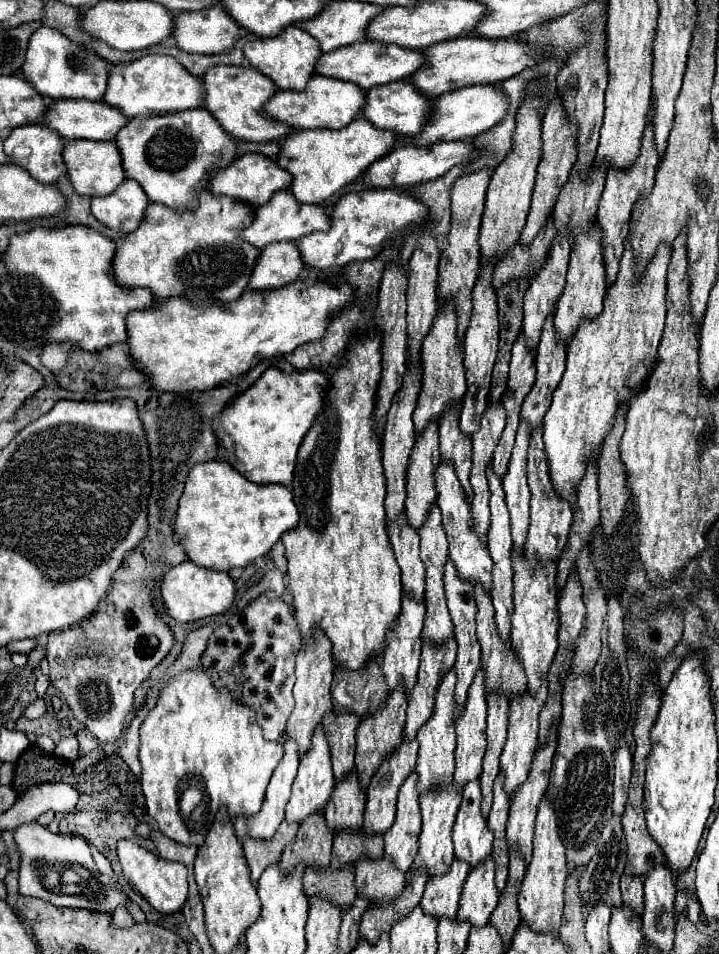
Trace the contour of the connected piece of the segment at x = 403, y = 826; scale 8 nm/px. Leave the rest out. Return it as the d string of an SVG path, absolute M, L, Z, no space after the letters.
M411 771L399 789L395 823L385 833L385 855L389 855L389 859L393 859L401 871L407 871L415 861L419 833L421 809L417 801L417 771Z

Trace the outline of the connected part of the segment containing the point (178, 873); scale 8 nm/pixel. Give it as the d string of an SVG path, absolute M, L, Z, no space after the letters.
M121 839L117 843L117 857L123 867L125 881L133 885L149 901L151 907L155 907L161 913L177 913L183 907L187 899L187 867L185 865L181 865L179 861L167 861L163 857L157 857L129 839Z

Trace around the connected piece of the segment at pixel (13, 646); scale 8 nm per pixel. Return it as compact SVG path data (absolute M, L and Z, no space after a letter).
M21 639L21 641L13 641L7 645L9 651L21 651L21 653L31 653L37 645L37 639Z

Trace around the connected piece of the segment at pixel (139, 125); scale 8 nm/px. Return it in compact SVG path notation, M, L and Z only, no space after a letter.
M205 107L171 115L133 117L115 137L121 165L127 177L135 179L149 201L175 211L197 205L197 187L205 187L209 175L235 161L237 141L229 137Z

